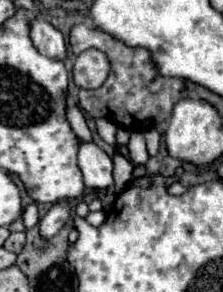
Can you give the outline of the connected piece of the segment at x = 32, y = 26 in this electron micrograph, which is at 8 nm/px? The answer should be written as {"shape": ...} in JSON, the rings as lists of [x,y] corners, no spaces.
{"shape":[[[33,17],[29,21],[29,31],[31,31],[31,41],[39,53],[51,59],[65,59],[65,51],[67,51],[65,39],[61,31],[57,31],[49,21],[41,17]]]}

